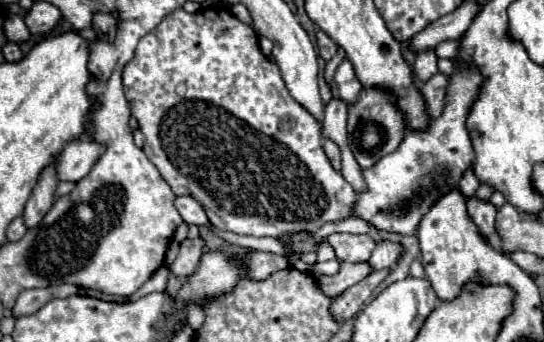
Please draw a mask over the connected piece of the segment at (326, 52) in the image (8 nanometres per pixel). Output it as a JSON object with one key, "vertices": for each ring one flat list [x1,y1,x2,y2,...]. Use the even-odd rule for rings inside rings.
{"vertices":[[323,30,317,32,317,48,319,48,319,56,323,60,331,60,335,56,335,52,337,52,337,44]]}

